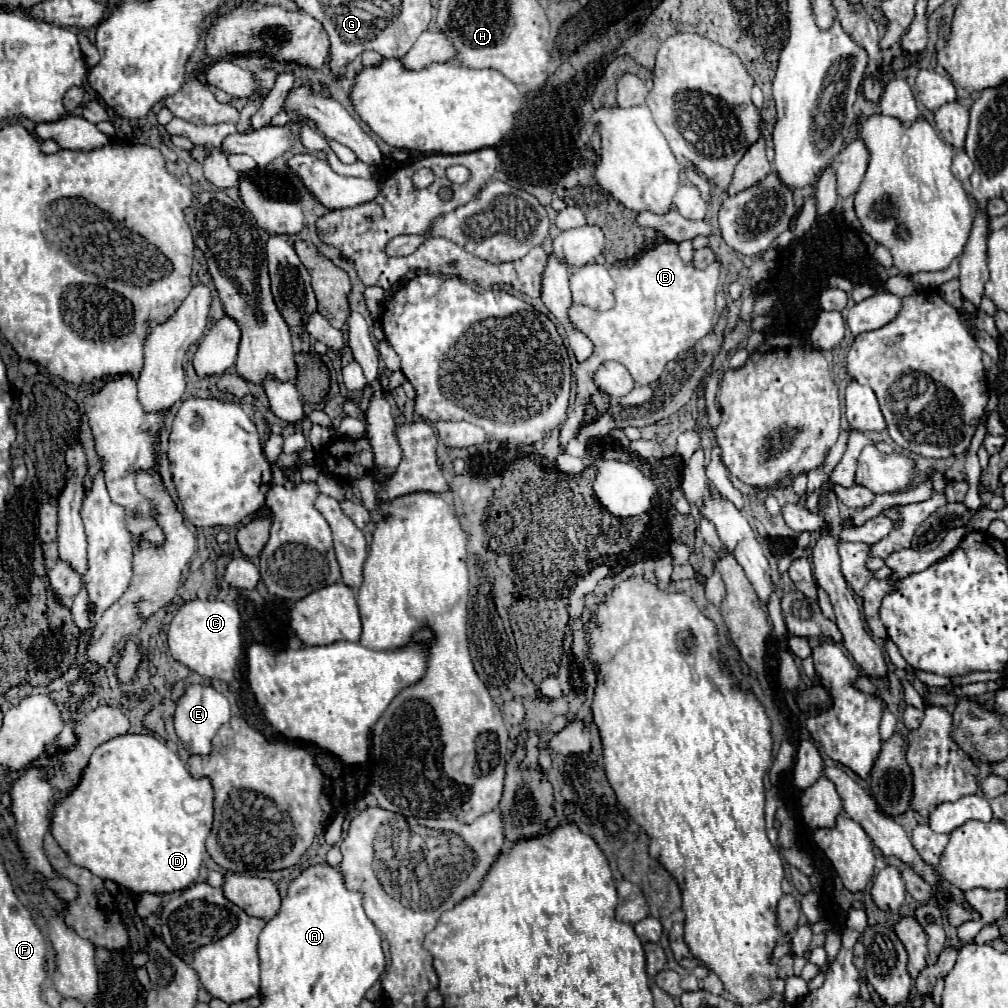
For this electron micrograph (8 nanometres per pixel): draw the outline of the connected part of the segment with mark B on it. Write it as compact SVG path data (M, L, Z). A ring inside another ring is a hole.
M664 238L656 242L652 248L648 248L648 252L640 252L636 260L630 260L624 266L610 266L610 274L616 282L616 302L612 310L582 310L580 304L572 304L568 308L568 318L574 328L586 334L594 344L592 356L578 364L576 370L578 396L568 418L568 422L574 422L574 426L580 426L588 396L596 390L592 382L596 366L606 360L622 362L638 386L648 386L660 378L670 360L684 350L690 350L710 332L712 318L716 314L716 270L700 270L692 262L686 264L678 256L678 244L672 240Z

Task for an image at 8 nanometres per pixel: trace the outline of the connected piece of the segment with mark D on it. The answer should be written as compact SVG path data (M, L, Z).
M124 734L124 736L116 736L104 744L100 744L84 774L82 774L82 780L80 784L76 786L76 790L66 796L62 802L56 804L54 808L54 818L52 818L52 836L56 838L56 842L60 844L60 848L68 854L70 862L76 864L76 866L84 866L88 868L94 876L102 878L102 880L112 880L136 894L144 894L144 892L152 892L152 894L166 894L166 892L178 892L178 890L184 890L188 888L190 884L194 884L198 880L198 870L200 866L204 864L204 858L206 858L206 838L210 836L210 830L212 830L212 818L214 818L214 790L212 790L212 784L206 776L202 778L194 778L184 762L178 758L176 752L172 752L166 741L161 738L154 738L150 734Z

